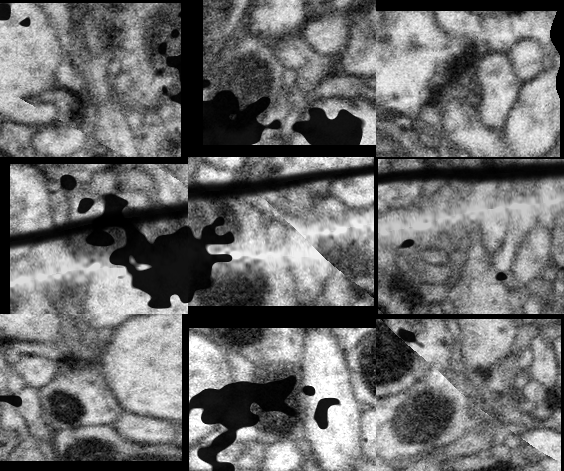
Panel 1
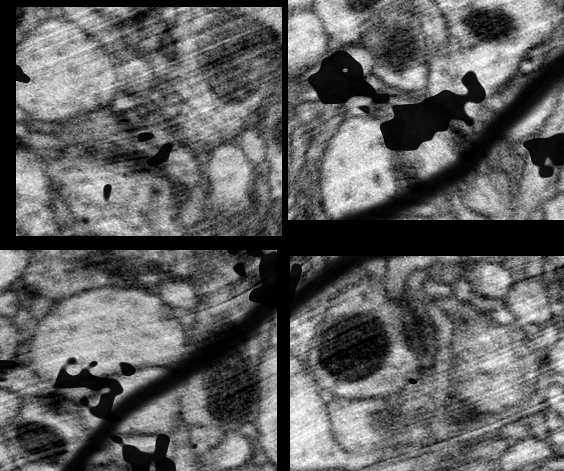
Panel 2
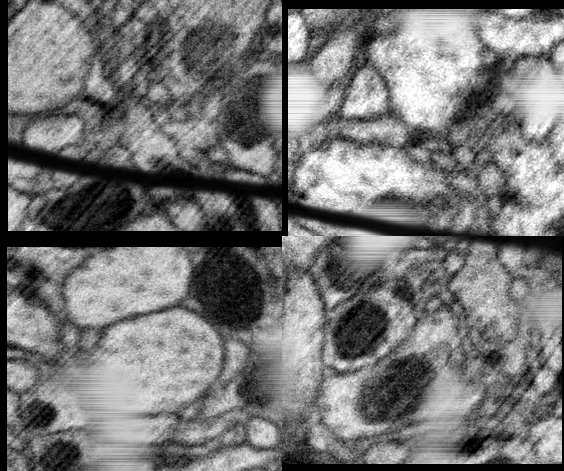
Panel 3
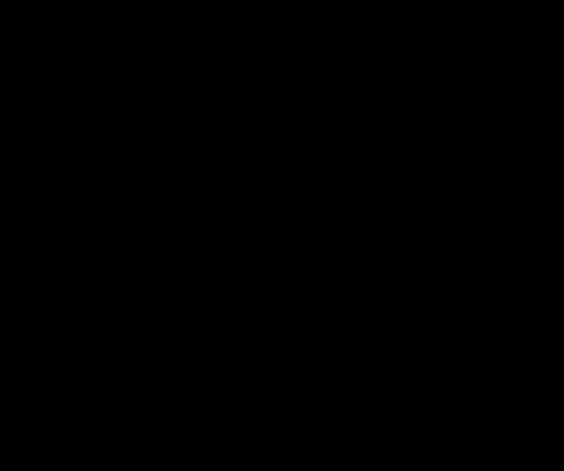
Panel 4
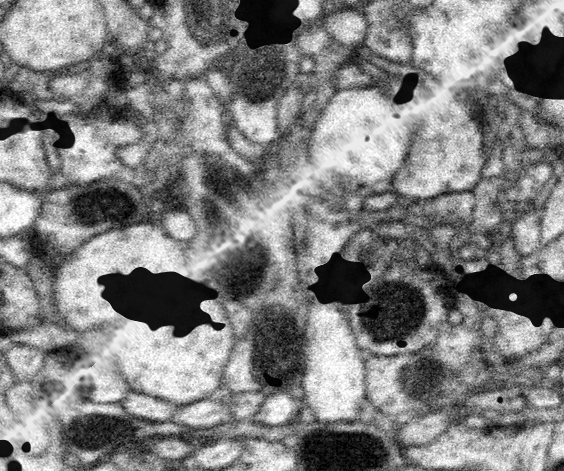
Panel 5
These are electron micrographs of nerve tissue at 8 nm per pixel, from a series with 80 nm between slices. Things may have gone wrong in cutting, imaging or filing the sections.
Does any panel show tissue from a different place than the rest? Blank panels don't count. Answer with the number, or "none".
none

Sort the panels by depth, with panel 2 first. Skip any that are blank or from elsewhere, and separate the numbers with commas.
2, 5, 1, 3

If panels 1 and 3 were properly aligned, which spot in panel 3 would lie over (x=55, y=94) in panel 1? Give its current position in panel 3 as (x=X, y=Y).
(x=81, y=106)

